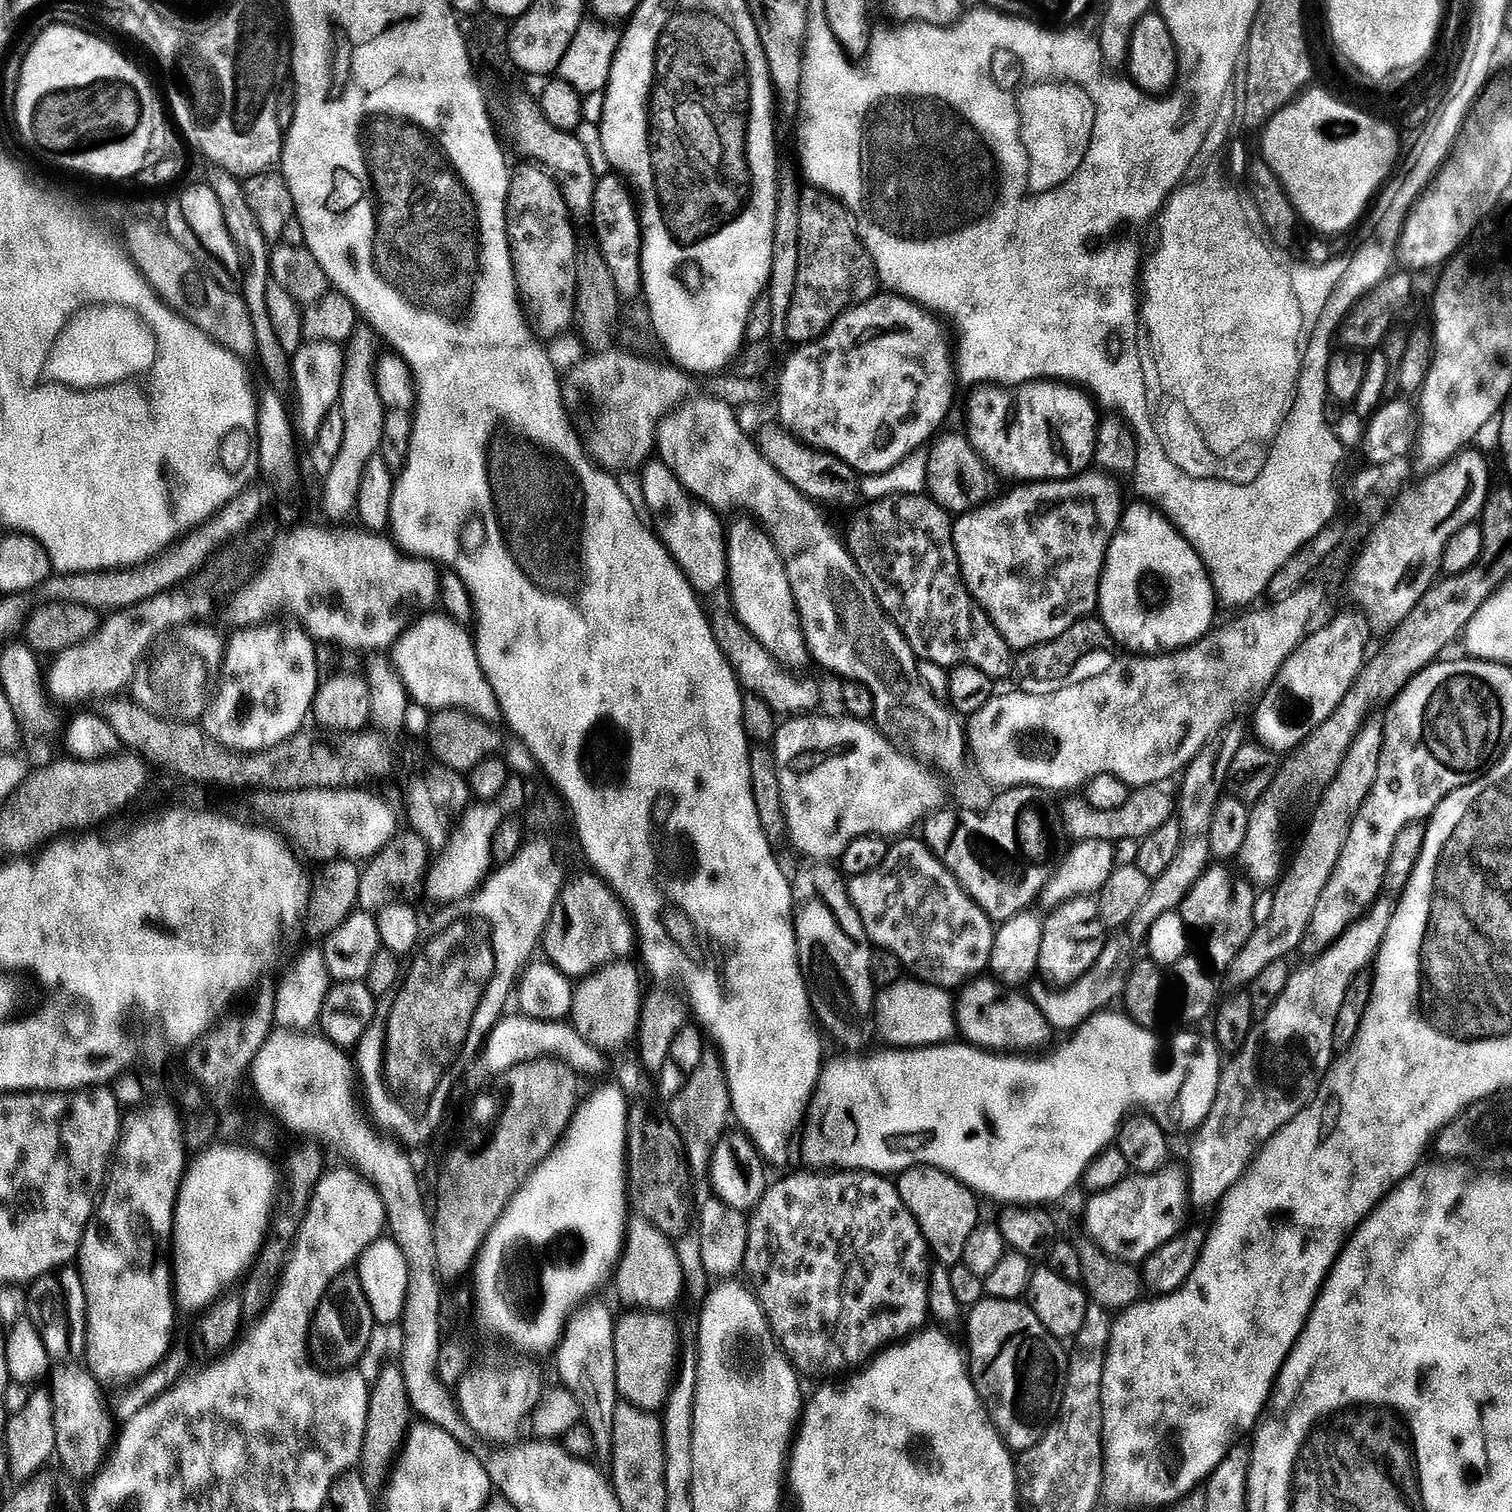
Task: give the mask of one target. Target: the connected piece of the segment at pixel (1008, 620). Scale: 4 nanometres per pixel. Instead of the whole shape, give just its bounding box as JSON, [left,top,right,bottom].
[952,470,1122,650]

